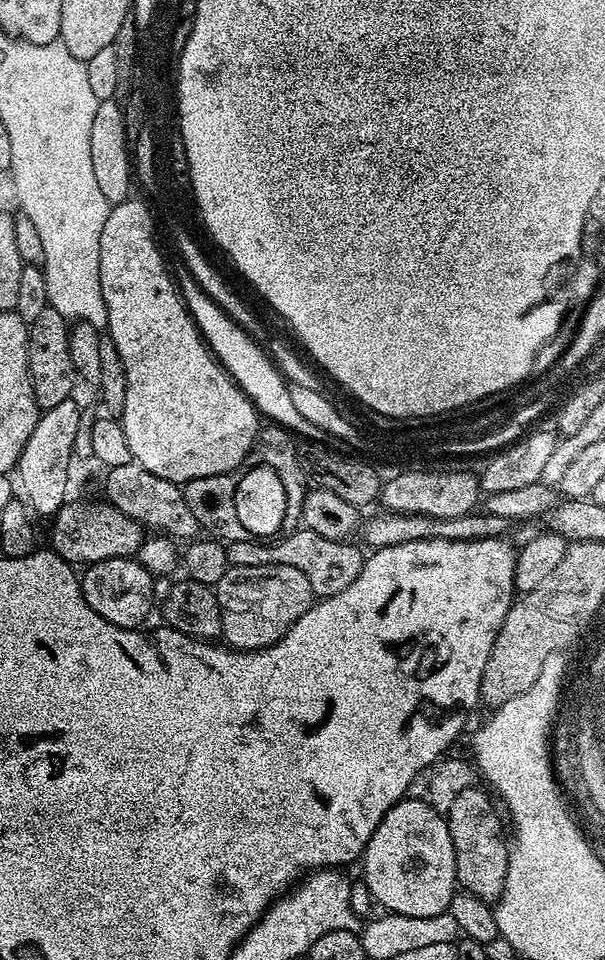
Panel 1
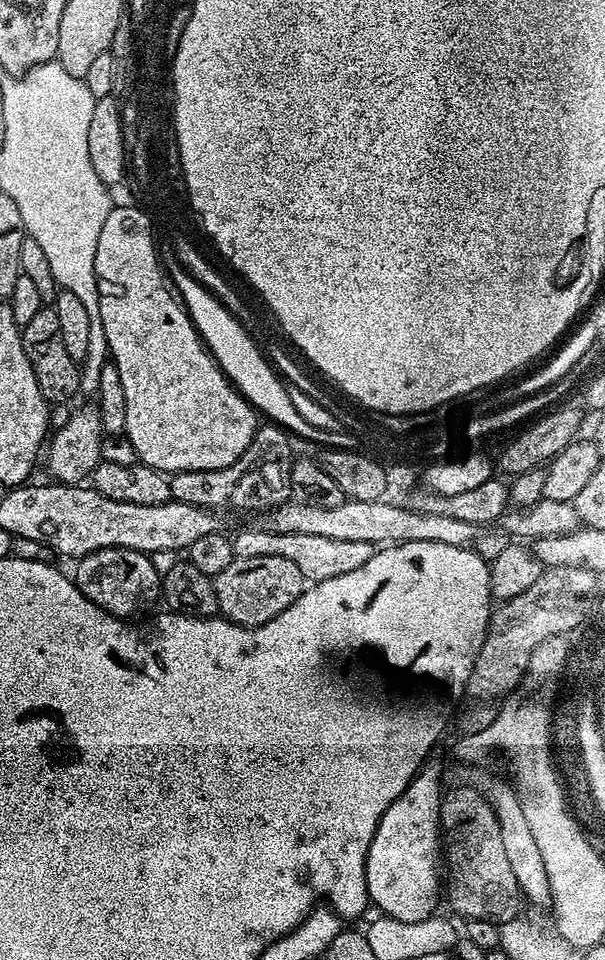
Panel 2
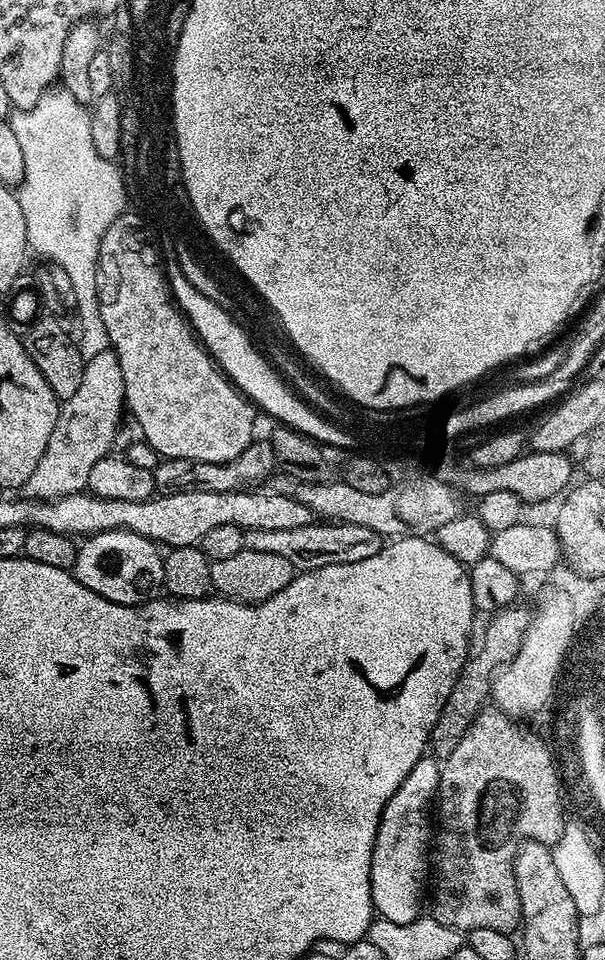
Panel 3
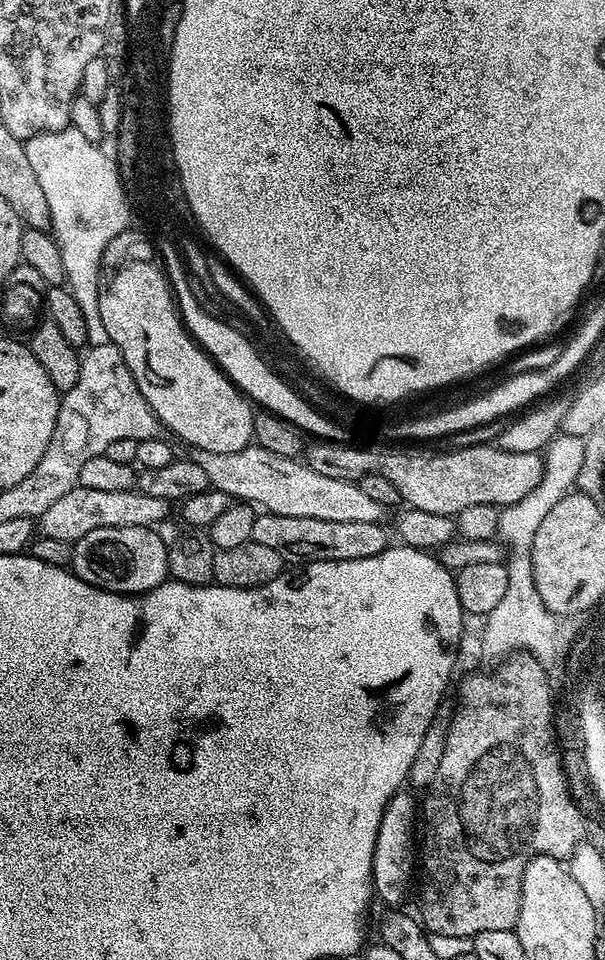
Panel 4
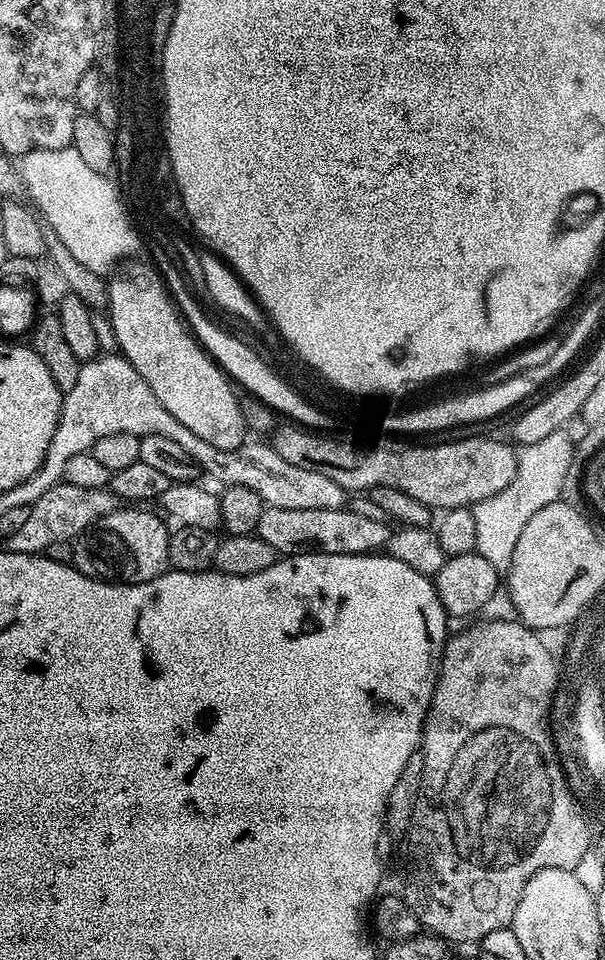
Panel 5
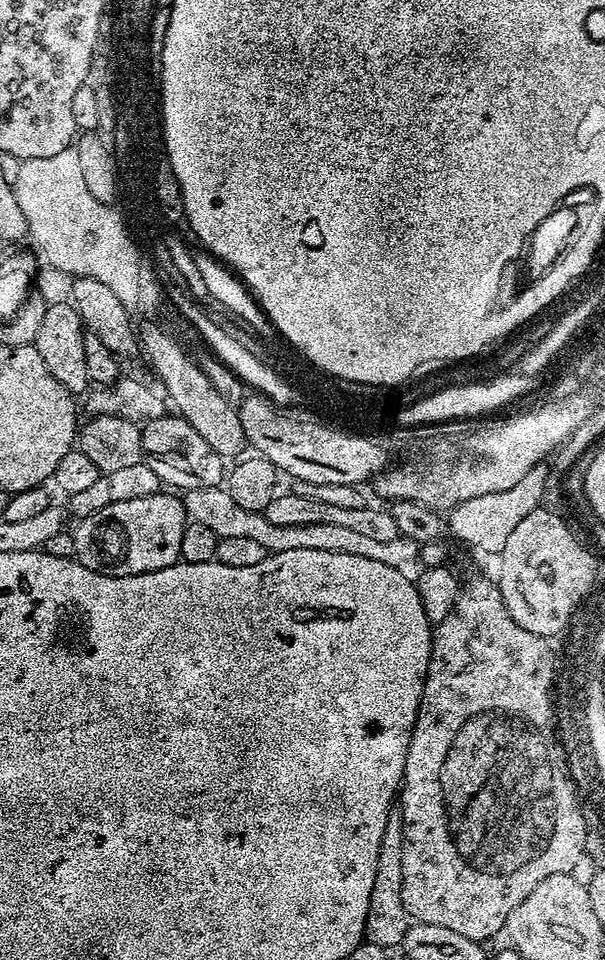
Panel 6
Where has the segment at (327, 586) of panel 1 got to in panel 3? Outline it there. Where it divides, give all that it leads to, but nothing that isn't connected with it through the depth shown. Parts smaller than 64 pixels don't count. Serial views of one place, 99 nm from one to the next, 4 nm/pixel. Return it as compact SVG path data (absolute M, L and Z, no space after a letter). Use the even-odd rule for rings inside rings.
M313 522L297 526L294 530L247 530L244 533L245 548L278 554L286 558L293 569L305 572L322 566L363 562L365 558L374 558L374 554L381 552L385 543L385 537L370 530L370 526L354 526L343 522Z

